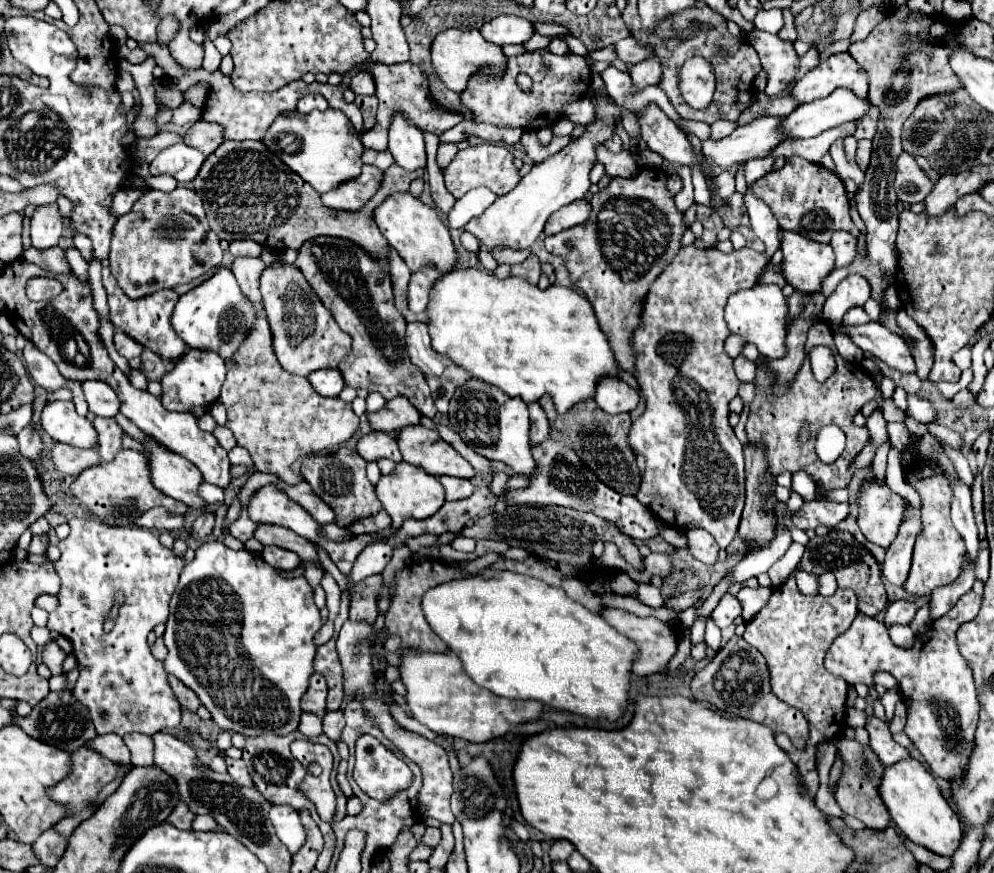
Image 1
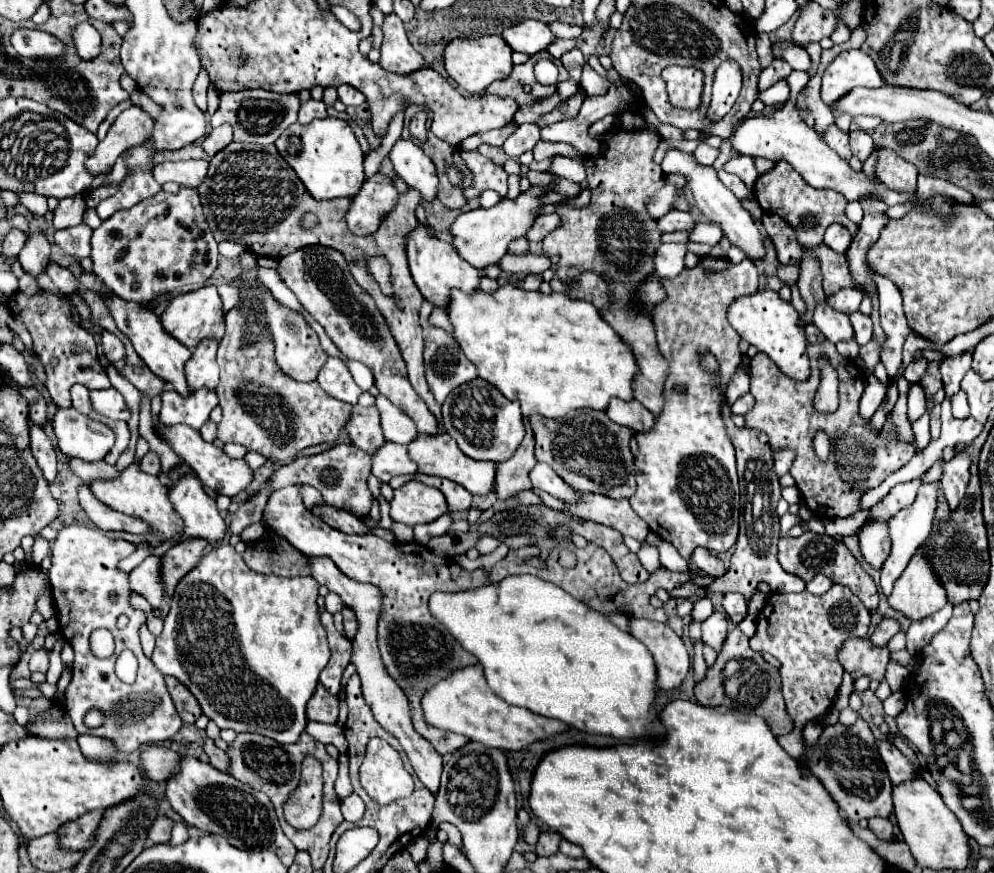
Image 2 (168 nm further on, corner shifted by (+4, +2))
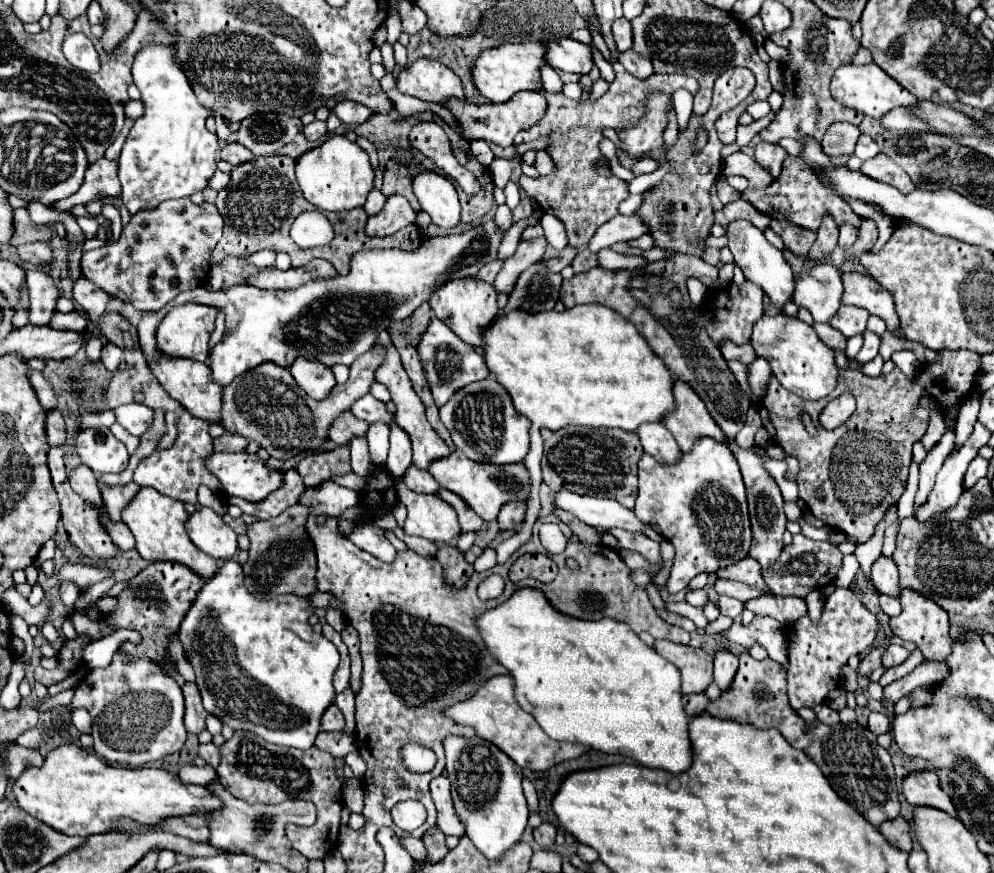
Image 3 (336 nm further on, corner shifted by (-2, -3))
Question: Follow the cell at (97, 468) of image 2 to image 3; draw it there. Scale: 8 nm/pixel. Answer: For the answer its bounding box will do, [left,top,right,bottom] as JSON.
[101,483,139,521]

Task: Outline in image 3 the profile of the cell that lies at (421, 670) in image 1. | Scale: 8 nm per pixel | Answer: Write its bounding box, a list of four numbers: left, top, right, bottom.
[445,675,589,773]

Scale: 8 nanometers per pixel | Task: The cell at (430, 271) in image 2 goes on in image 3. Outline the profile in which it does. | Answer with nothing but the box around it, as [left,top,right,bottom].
[429,279,501,347]

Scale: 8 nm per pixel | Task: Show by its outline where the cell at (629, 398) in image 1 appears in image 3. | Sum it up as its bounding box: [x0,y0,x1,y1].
[637,423,683,465]

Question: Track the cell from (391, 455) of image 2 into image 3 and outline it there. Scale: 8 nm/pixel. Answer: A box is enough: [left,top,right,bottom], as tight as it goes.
[403,467,441,495]

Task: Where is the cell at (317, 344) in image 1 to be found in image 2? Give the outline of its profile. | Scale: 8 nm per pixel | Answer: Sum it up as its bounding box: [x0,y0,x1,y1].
[261,288,327,382]

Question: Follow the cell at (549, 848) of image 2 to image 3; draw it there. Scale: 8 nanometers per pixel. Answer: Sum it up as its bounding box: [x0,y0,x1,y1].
[533,823,557,849]

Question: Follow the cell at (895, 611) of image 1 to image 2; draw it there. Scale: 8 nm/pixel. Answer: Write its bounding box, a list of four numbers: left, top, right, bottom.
[871,618,901,646]

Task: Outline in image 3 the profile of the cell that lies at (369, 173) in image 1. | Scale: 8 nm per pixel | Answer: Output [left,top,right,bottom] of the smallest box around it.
[365,195,417,237]

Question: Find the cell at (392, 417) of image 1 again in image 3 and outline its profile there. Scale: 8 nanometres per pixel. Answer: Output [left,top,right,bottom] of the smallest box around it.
[329,411,369,445]

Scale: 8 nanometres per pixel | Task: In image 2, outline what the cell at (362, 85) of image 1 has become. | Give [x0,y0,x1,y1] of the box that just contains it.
[337,84,365,106]

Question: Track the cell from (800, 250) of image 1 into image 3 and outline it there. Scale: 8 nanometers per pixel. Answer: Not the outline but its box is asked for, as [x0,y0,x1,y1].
[843,273,905,337]

